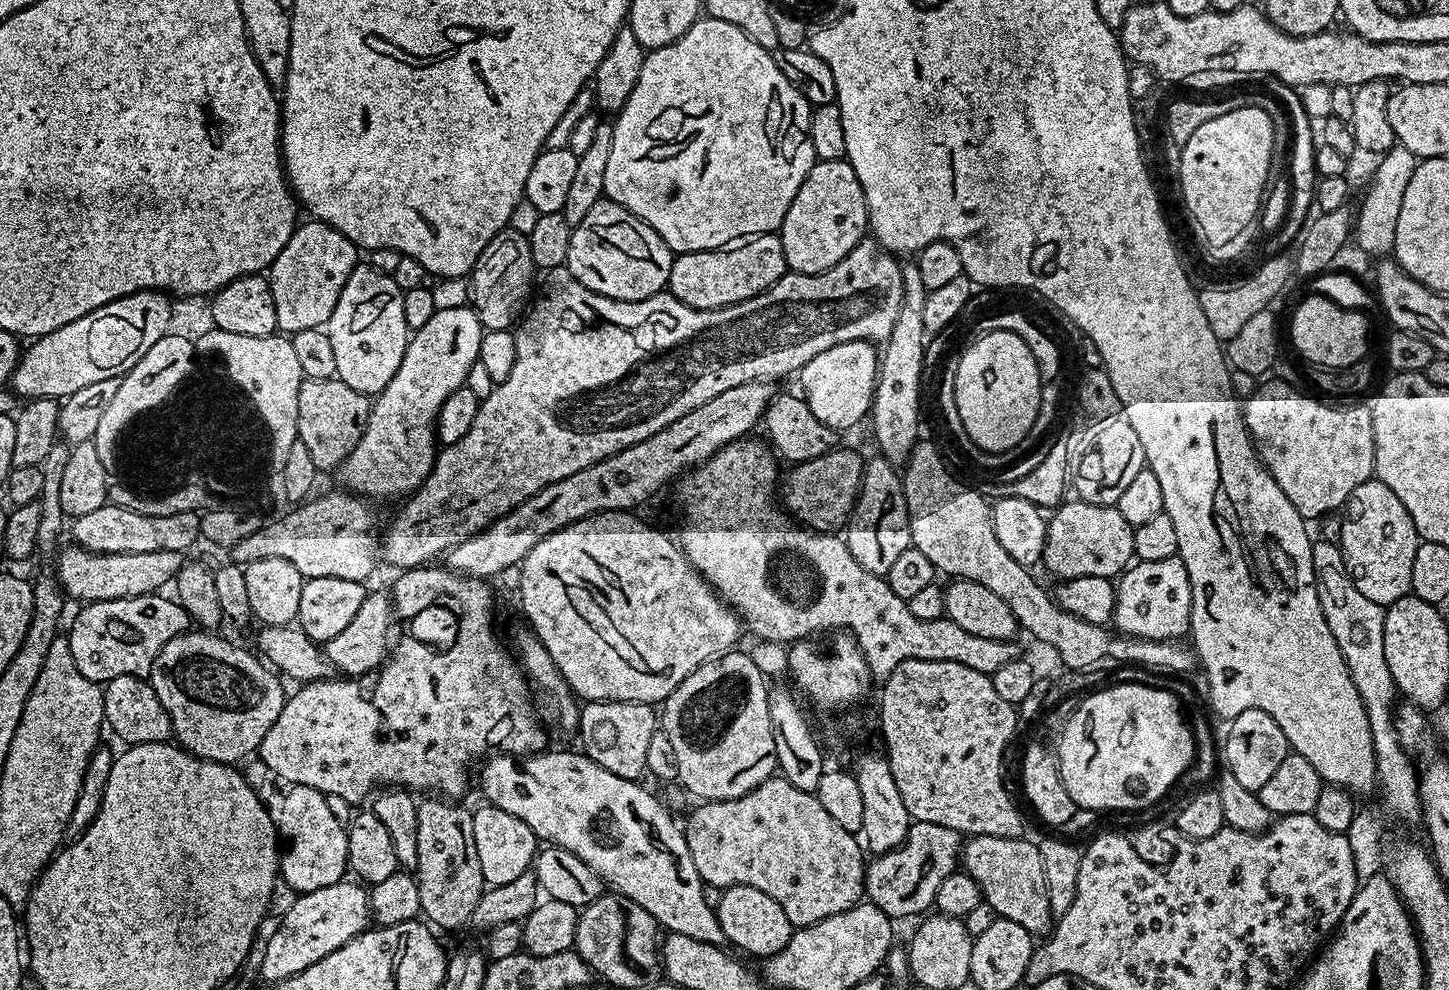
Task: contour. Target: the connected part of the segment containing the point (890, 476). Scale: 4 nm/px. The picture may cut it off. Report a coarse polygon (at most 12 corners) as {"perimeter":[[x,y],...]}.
{"perimeter":[[869,459],[846,525],[858,566],[887,577],[912,547],[901,473]]}

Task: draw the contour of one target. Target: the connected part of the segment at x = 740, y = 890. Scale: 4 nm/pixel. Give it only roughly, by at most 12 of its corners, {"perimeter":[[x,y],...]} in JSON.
{"perimeter":[[735,884],[716,917],[728,944],[752,956],[778,954],[794,925],[782,906]]}

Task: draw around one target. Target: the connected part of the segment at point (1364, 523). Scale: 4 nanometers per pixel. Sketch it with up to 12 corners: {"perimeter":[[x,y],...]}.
{"perimeter":[[1362,482],[1340,552],[1358,594],[1409,595],[1418,537],[1398,494]]}

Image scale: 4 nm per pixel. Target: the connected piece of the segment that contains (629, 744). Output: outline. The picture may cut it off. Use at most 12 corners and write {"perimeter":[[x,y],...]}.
{"perimeter":[[589,700],[582,751],[639,781],[658,731],[653,705]]}

